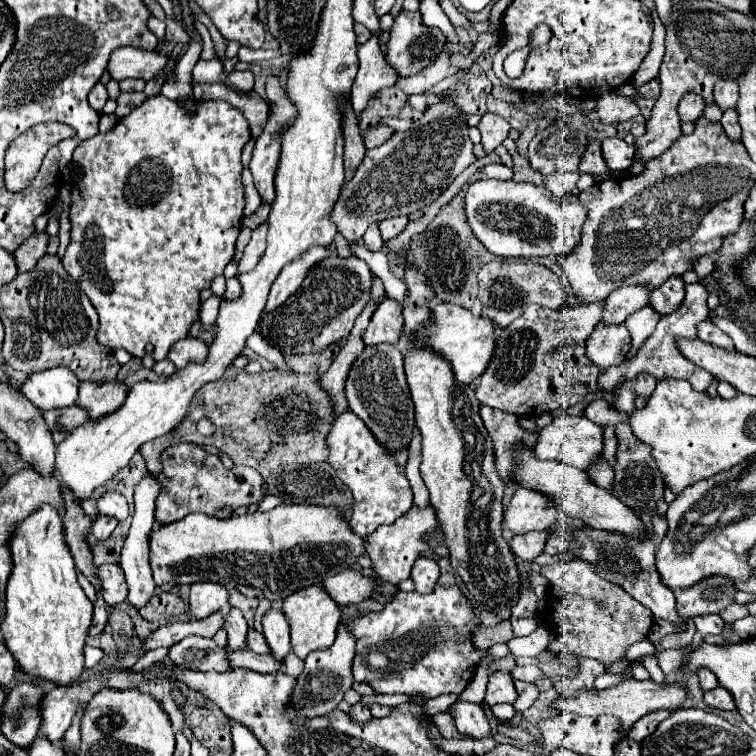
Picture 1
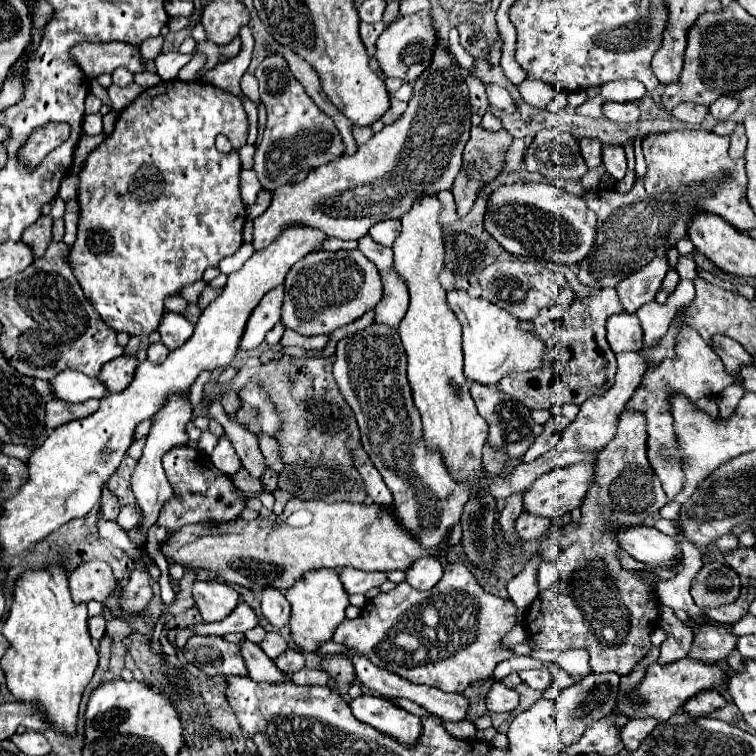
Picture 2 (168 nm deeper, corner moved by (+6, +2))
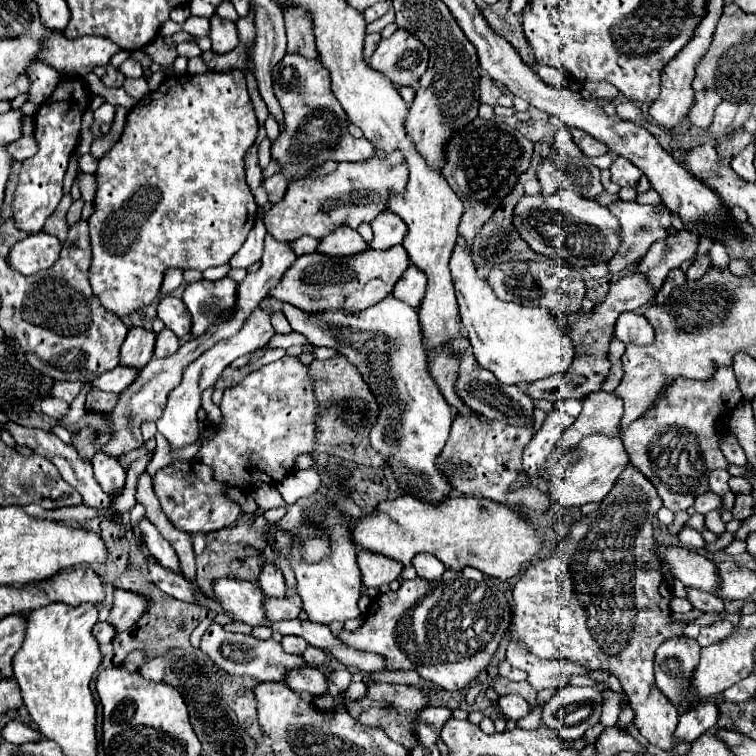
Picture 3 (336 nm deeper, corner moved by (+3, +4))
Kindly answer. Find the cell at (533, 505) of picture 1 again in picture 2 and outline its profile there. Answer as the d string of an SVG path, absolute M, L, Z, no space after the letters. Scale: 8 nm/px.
M578 464L578 466L570 466L570 468L556 468L556 470L548 472L548 474L540 476L524 492L524 498L522 498L524 512L556 520L562 514L566 514L566 512L574 510L576 506L580 506L580 502L586 496L586 490L588 490L592 478L594 478L594 466L590 466L590 464Z

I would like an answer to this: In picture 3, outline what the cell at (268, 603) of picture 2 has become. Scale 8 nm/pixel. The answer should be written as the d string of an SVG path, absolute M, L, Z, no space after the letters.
M273 562L263 564L263 570L261 570L261 574L259 574L259 584L261 584L261 588L263 588L263 592L265 592L267 596L279 598L279 596L285 596L285 594L287 594L285 578L283 578L281 570L279 570Z

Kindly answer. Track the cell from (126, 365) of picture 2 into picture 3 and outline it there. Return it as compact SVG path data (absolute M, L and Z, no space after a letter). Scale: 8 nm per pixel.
M131 326L121 348L121 364L143 368L143 364L147 364L153 358L153 350L155 350L155 332L141 326Z

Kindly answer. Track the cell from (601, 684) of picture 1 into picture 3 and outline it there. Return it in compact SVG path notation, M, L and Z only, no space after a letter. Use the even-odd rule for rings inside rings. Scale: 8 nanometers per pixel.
M465 568L461 572L445 570L445 574L435 582L427 582L423 578L403 580L399 590L391 590L387 594L379 594L371 600L371 606L367 610L365 624L357 632L341 632L343 644L351 644L351 648L361 652L375 652L385 658L385 666L389 670L415 670L421 678L431 680L443 690L455 692L463 690L479 676L481 670L491 662L493 654L499 648L501 638L505 636L507 628L511 624L511 606L505 598L505 594L493 584L493 580L483 574L477 568ZM423 596L431 596L431 606L427 608L425 620L413 620L415 608L421 604Z

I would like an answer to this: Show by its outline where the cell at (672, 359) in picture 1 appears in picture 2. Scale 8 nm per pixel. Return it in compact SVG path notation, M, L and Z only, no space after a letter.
M680 326L678 334L676 334L674 352L676 352L676 358L666 358L660 364L650 366L644 372L640 386L636 388L634 396L628 402L630 408L644 412L644 416L648 420L648 424L646 424L646 428L648 428L648 460L650 460L652 468L656 470L668 500L672 500L680 492L680 486L684 482L684 474L680 474L680 458L676 454L676 436L674 436L674 428L672 428L672 418L668 414L670 392L678 390L678 392L686 394L692 402L696 402L702 396L714 398L722 388L736 382L724 370L724 364L720 362L720 358L712 352L712 348L702 340L702 336L692 326Z

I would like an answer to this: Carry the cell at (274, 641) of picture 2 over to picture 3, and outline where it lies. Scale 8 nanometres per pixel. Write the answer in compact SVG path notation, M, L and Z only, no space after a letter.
M285 636L281 644L283 644L285 652L289 652L289 654L303 654L305 648L309 648L309 642L305 642L299 636Z

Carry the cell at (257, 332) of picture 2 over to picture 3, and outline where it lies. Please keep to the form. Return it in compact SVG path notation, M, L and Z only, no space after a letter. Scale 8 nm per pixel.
M255 308L255 312L249 314L249 318L245 320L245 324L241 326L241 330L237 334L233 334L227 340L221 340L219 344L215 344L213 348L209 348L207 352L203 352L195 362L191 362L185 368L183 382L171 392L171 396L167 400L167 408L165 408L163 416L161 416L161 420L157 422L157 430L169 440L169 444L173 448L183 448L183 446L199 440L199 418L197 418L197 410L201 408L201 392L207 390L207 388L211 388L217 382L217 378L221 376L221 372L233 360L237 360L239 356L243 356L247 352L265 348L267 342L269 342L269 338L273 334L275 334L275 330L273 330L273 326L269 322L269 314L263 312L261 308Z

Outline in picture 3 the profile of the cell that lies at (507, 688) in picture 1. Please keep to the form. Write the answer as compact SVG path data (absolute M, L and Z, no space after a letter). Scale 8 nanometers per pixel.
M517 694L501 696L501 698L499 698L499 706L501 706L501 710L503 710L511 720L515 720L515 722L531 712L531 706L527 704L527 700L521 698L521 696L517 696Z

